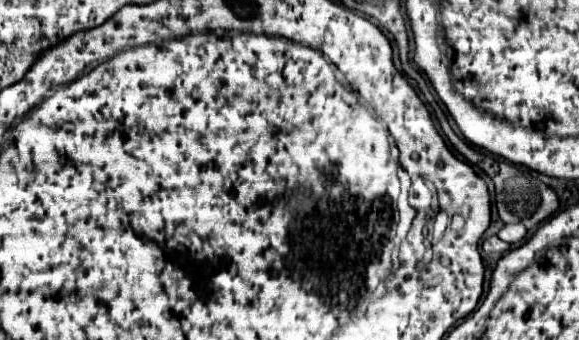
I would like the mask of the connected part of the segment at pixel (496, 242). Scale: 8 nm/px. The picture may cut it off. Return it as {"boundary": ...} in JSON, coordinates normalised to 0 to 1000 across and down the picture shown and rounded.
{"boundary":[[[848,694],[848,700],[841,700],[841,706],[834,712],[834,735],[838,735],[838,741],[869,747],[869,741],[876,741],[876,735],[879,735],[879,718],[876,718],[876,712],[869,712],[862,694]]]}

